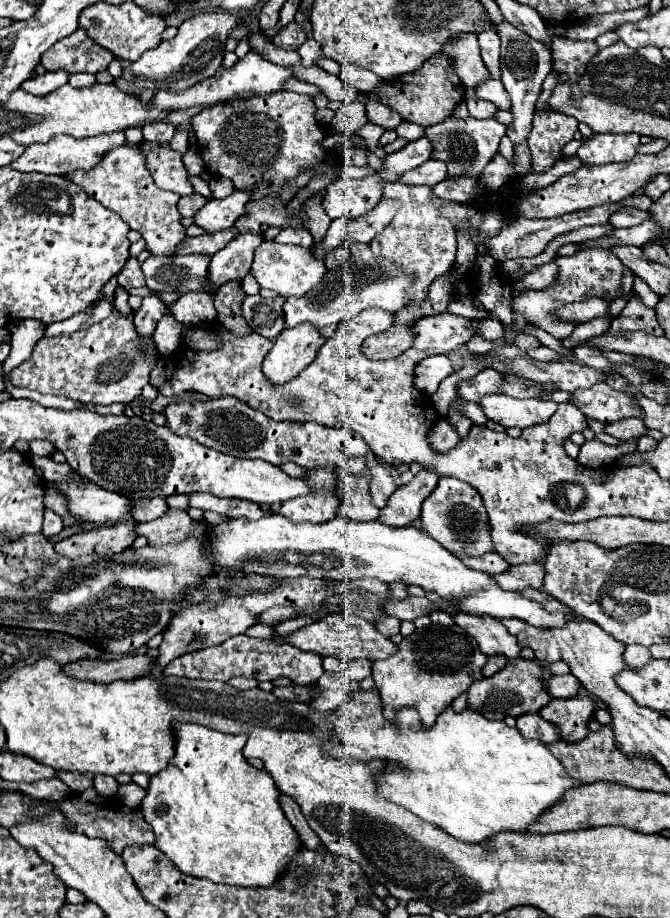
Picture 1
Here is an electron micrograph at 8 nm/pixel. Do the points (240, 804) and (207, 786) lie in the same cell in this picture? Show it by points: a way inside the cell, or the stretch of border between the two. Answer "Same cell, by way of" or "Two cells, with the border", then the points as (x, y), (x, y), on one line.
Same cell, by way of (226, 791)

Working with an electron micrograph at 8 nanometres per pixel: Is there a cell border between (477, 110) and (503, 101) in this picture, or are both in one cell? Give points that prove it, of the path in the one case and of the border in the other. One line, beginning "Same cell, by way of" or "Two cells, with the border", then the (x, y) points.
Two cells, with the border (466, 100), (474, 97), (480, 98), (481, 100), (488, 100), (489, 102), (493, 102), (493, 104), (495, 104), (495, 106), (497, 106), (498, 109)

